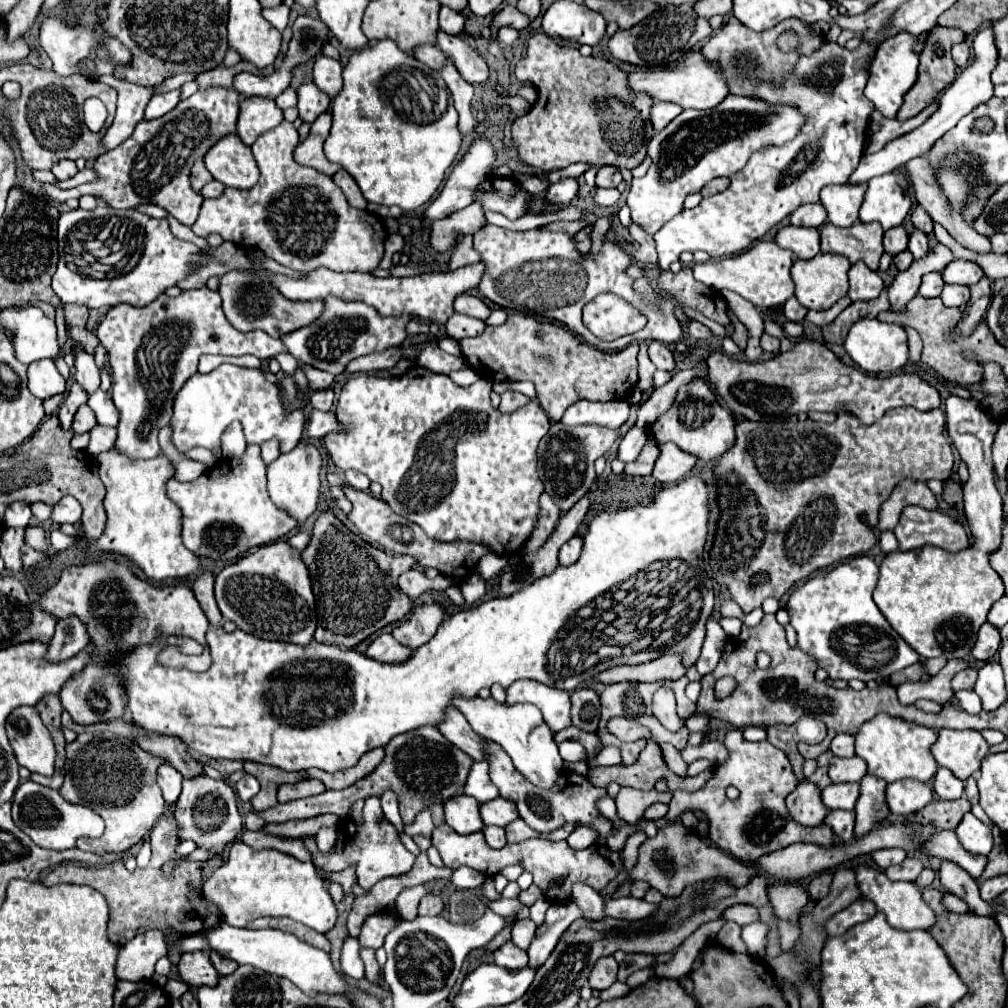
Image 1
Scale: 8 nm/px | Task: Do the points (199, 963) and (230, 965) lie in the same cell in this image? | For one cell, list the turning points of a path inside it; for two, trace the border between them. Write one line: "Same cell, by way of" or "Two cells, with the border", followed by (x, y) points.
Two cells, with the border (209, 952), (212, 965), (215, 967), (215, 970), (217, 970), (220, 976)

